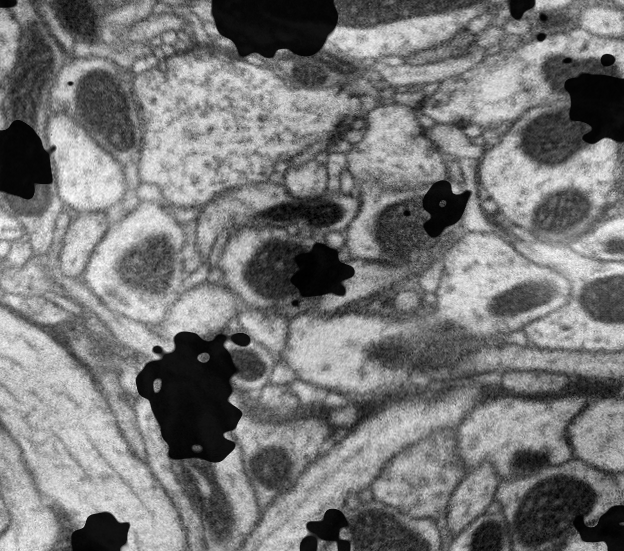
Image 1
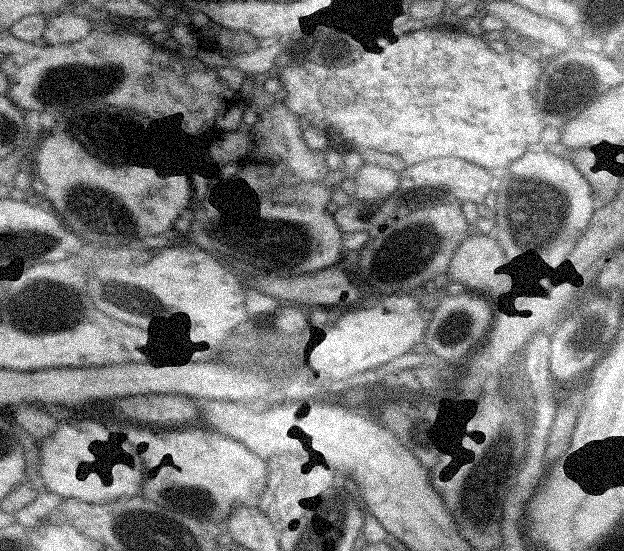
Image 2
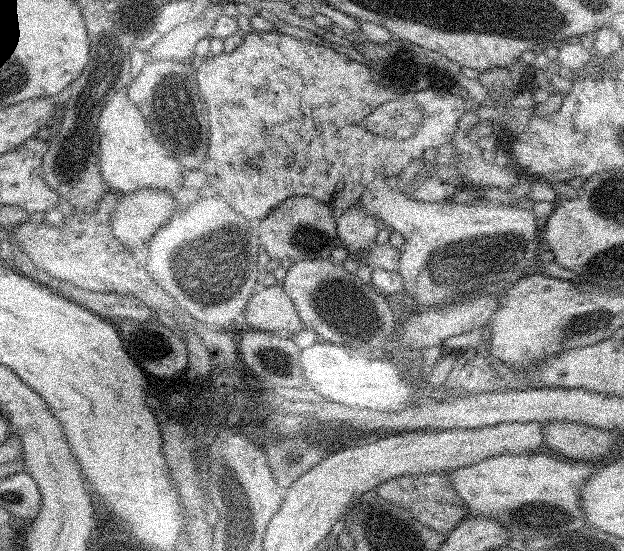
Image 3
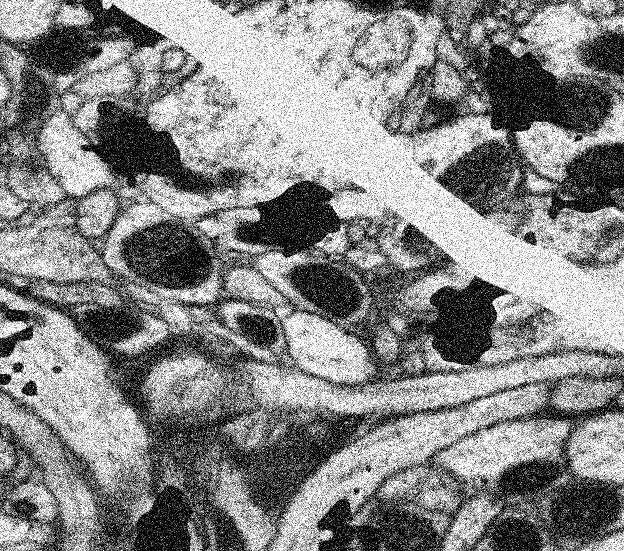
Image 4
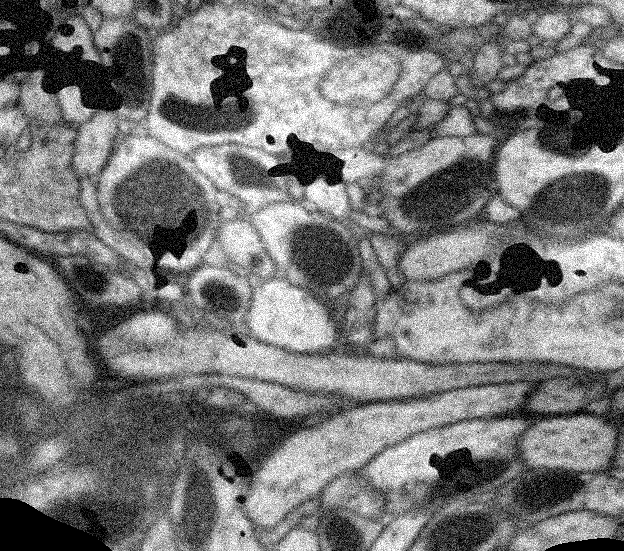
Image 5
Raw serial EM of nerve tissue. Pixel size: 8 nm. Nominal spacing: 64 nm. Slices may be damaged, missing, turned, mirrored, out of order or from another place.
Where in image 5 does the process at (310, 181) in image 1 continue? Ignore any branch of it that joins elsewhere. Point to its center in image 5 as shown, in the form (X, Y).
(328, 194)

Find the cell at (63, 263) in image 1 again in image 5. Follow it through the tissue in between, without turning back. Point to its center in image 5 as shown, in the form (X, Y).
(93, 144)

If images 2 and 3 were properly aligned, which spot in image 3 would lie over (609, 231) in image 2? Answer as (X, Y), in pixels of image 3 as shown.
(128, 283)

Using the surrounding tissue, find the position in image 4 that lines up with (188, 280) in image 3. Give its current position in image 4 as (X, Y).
(145, 267)

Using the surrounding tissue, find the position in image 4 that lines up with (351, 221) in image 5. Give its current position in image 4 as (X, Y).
(357, 260)

